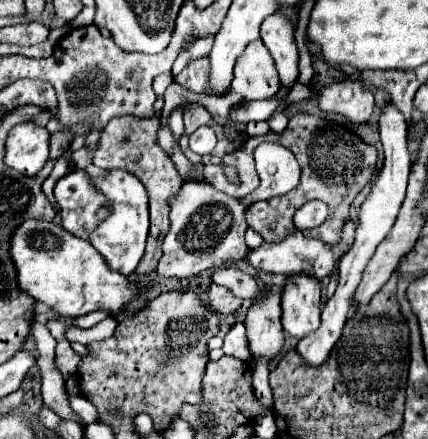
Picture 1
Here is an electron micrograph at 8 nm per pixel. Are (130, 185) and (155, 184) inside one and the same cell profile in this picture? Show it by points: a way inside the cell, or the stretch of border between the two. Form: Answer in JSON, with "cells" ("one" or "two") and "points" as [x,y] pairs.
{"cells":"two","points":[[104,170],[124,169],[130,171],[141,180],[141,183],[143,183],[147,190],[150,231],[143,258],[138,265]]}

